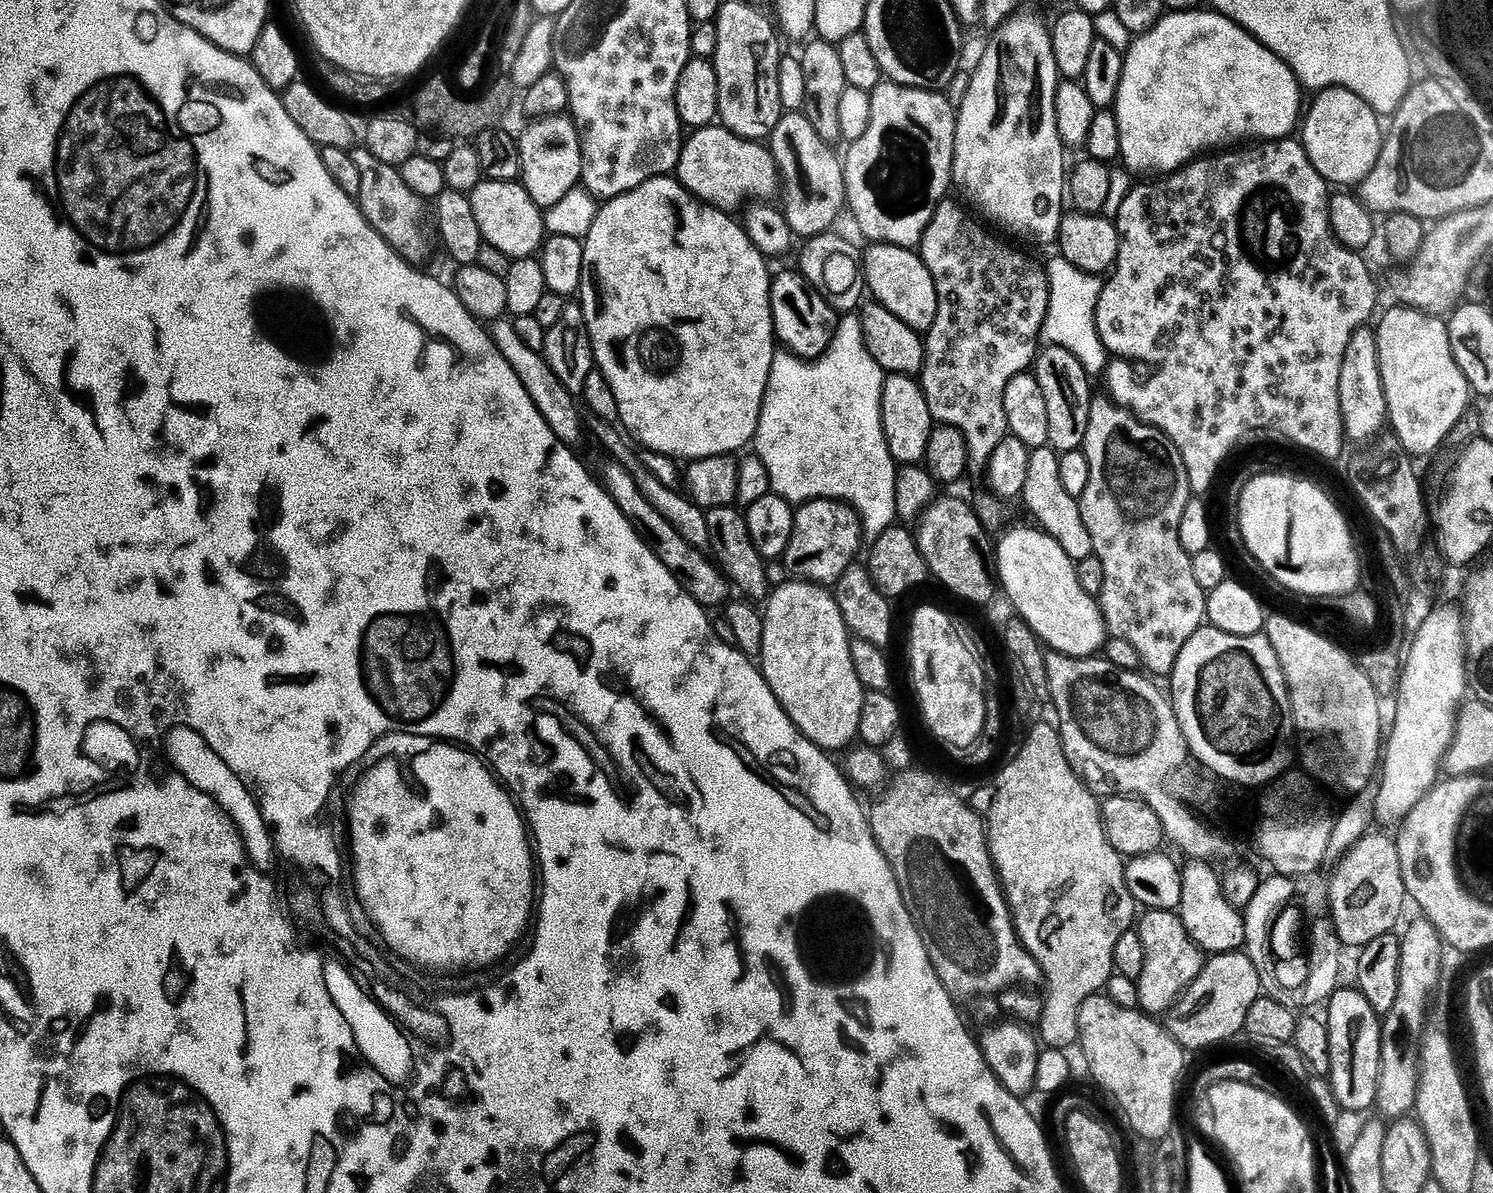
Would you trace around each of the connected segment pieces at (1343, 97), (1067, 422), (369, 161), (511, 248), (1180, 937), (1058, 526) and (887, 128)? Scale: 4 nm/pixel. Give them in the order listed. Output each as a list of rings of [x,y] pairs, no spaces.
[[[1325,88],[1317,96],[1320,97],[1313,102],[1309,112],[1307,109],[1302,120],[1302,132],[1304,128],[1302,143],[1314,170],[1318,170],[1320,177],[1332,186],[1335,184],[1340,184],[1336,186],[1348,186],[1344,184],[1360,186],[1364,184],[1375,173],[1380,148],[1384,144],[1385,133],[1382,128],[1380,132],[1381,117],[1376,115],[1376,111],[1367,102],[1358,98],[1358,94],[1354,94],[1348,88]]]
[[[1048,344],[1039,349],[1034,361],[1034,375],[1038,386],[1042,386],[1042,398],[1046,398],[1046,416],[1050,418],[1049,445],[1057,453],[1083,449],[1090,414],[1094,407],[1092,388],[1088,385],[1090,374],[1070,354],[1070,350],[1059,348],[1057,344]]]
[[[360,146],[352,152],[354,162],[358,166],[358,174],[362,174],[362,190],[358,197],[360,213],[366,222],[388,243],[392,251],[398,253],[413,268],[423,269],[438,252],[438,232],[430,215],[429,205],[400,177],[399,168],[391,168],[386,162],[378,162],[367,147]]]
[[[481,179],[468,196],[470,206],[474,206],[474,219],[485,244],[502,250],[502,254],[513,260],[532,258],[541,251],[546,239],[544,212],[530,198],[530,194],[520,182],[498,182]]]
[[[1145,911],[1139,917],[1138,931],[1146,950],[1146,966],[1138,981],[1140,1008],[1148,1014],[1164,1014],[1191,986],[1194,978],[1198,978],[1198,974],[1205,966],[1206,956],[1190,938],[1186,926],[1176,912]]]
[[[1051,447],[1031,449],[1028,457],[1028,473],[1026,474],[1026,486],[1022,493],[1022,501],[1030,511],[1036,515],[1043,531],[1066,550],[1066,554],[1074,562],[1090,558],[1094,555],[1090,530],[1086,530],[1086,522],[1082,522],[1080,505],[1077,497],[1068,493],[1064,485],[1064,476],[1060,473],[1061,457]]]
[[[881,82],[871,92],[871,122],[862,138],[853,141],[842,164],[845,203],[859,230],[871,243],[919,247],[924,231],[934,218],[937,206],[947,199],[952,183],[952,159],[956,141],[956,114],[947,95],[906,89],[899,84]]]

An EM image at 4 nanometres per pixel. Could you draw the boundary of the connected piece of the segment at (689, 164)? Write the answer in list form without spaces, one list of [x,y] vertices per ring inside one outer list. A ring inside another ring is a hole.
[[[709,126],[707,128],[698,128],[687,137],[680,153],[680,163],[678,165],[678,179],[697,200],[703,200],[711,208],[719,208],[721,212],[734,214],[734,206],[743,209],[753,202],[772,202],[777,199],[778,193],[782,188],[782,178],[774,178],[774,190],[772,188],[772,167],[776,165],[775,156],[766,160],[766,153],[769,149],[763,143],[754,140],[744,140],[740,136],[734,135],[723,126]],[[728,196],[734,196],[730,204],[726,202]]]

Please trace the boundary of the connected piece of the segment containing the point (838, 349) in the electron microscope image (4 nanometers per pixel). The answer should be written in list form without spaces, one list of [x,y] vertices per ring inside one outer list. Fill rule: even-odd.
[[[848,314],[837,323],[836,337],[822,356],[801,358],[787,350],[777,351],[764,395],[764,409],[756,427],[754,449],[768,471],[771,491],[793,506],[809,500],[839,500],[860,514],[865,533],[875,538],[897,523],[897,461],[888,449],[882,422],[882,390],[886,374],[874,362],[864,341],[860,317]]]

